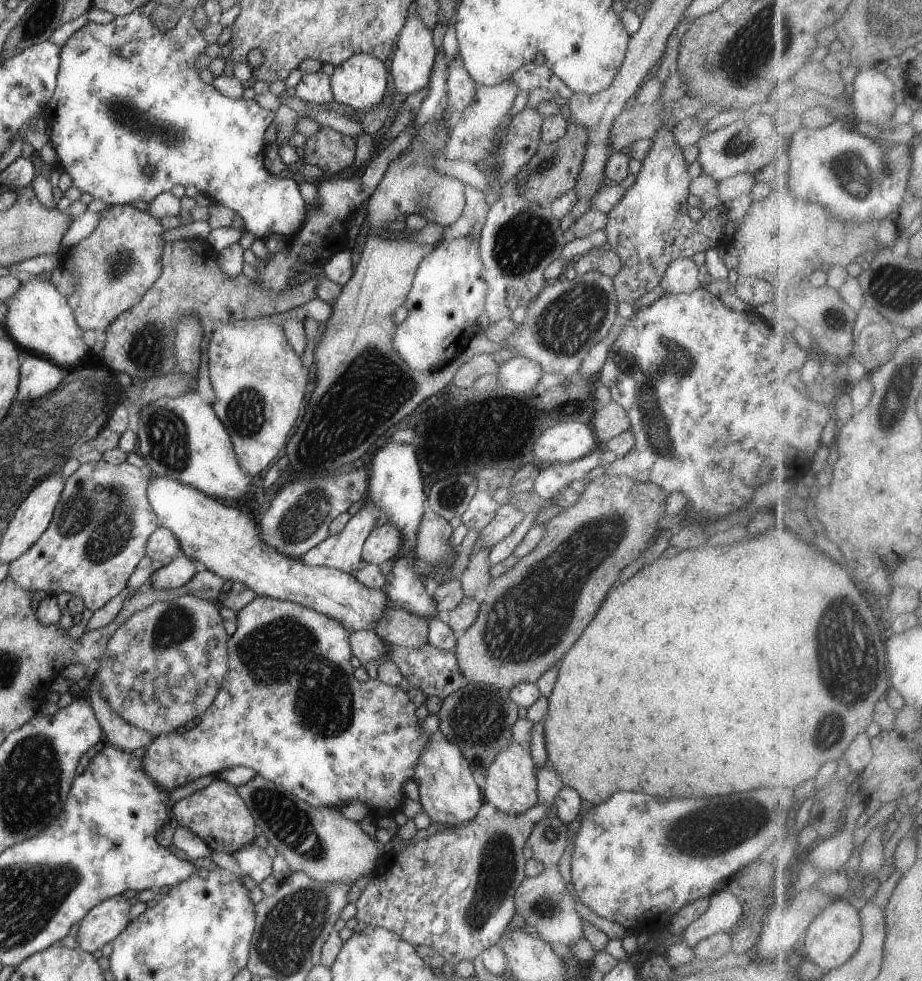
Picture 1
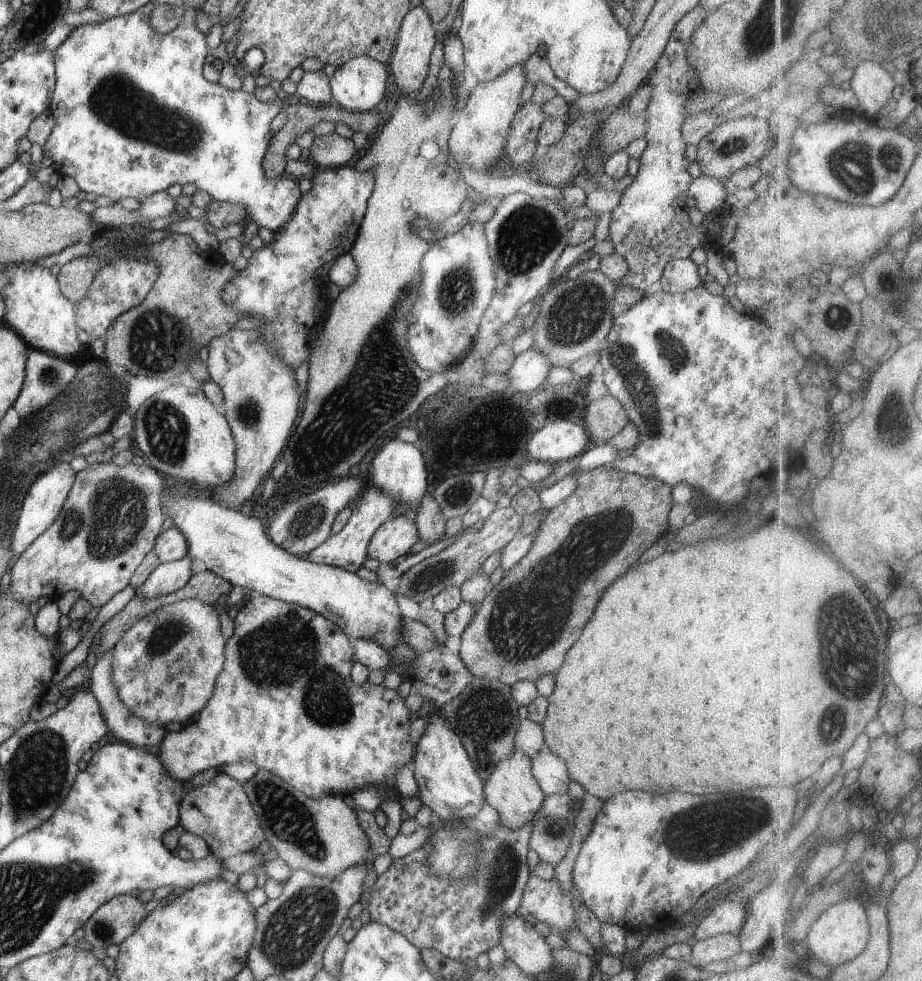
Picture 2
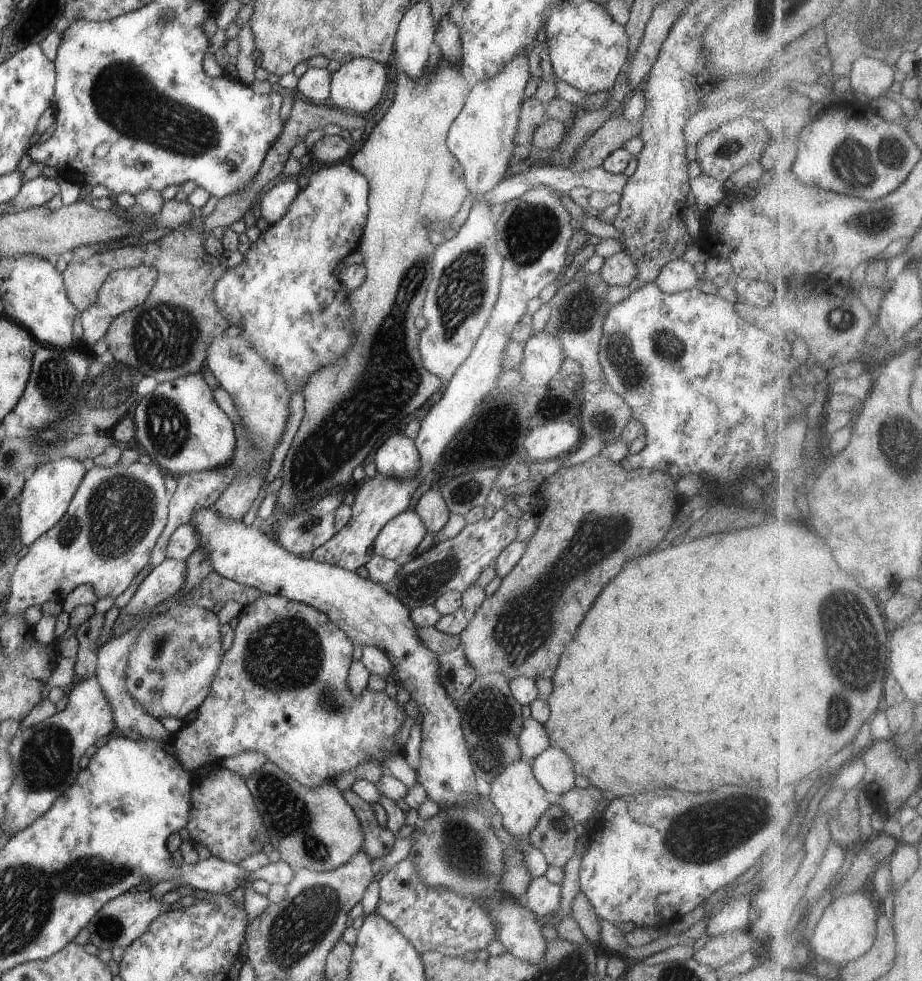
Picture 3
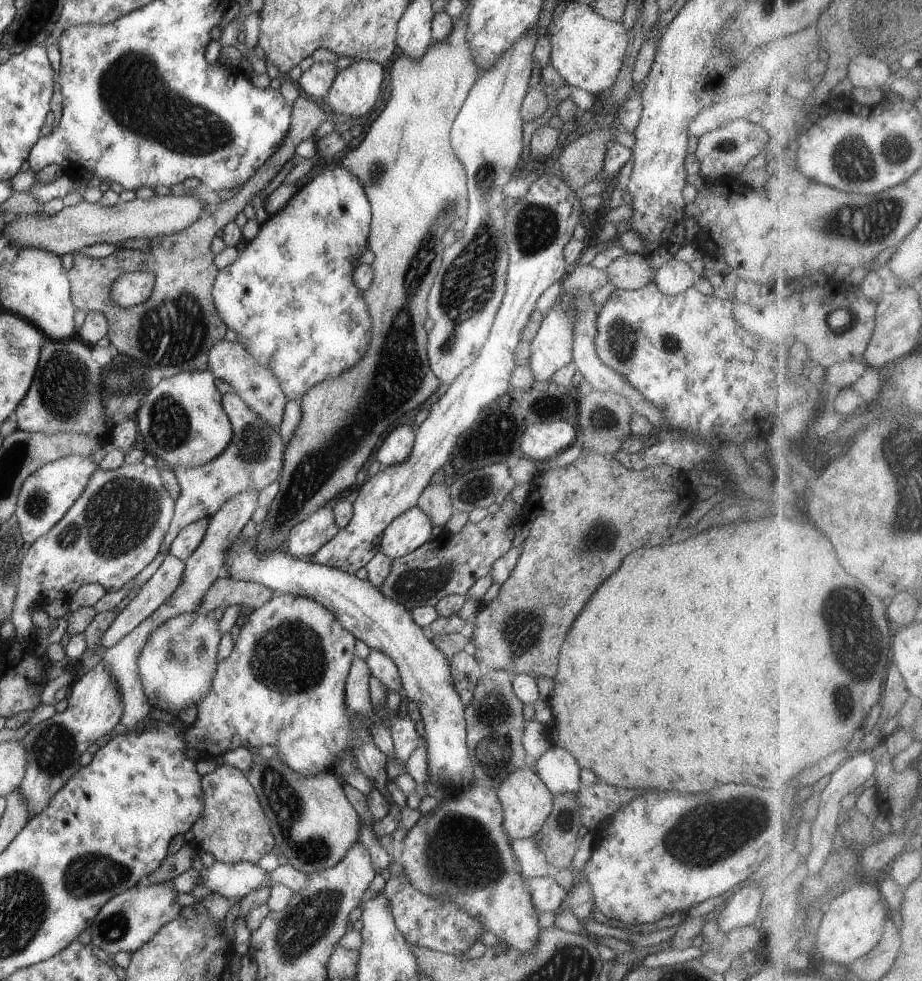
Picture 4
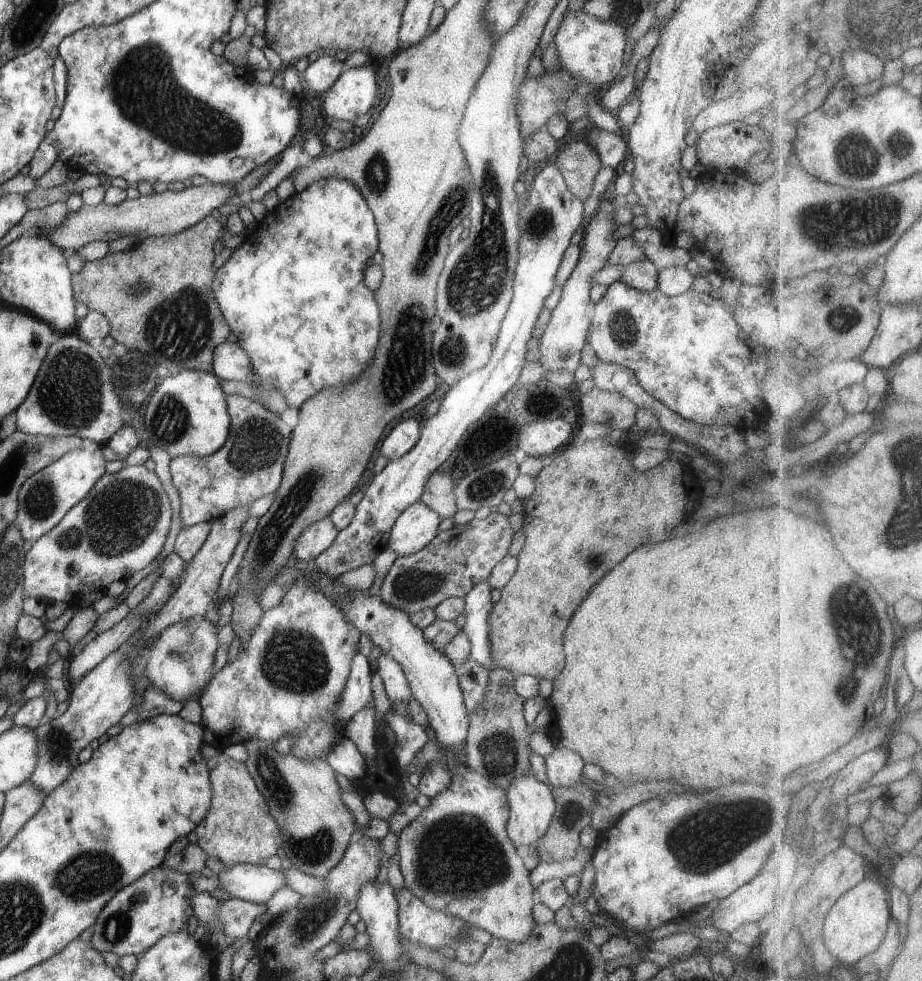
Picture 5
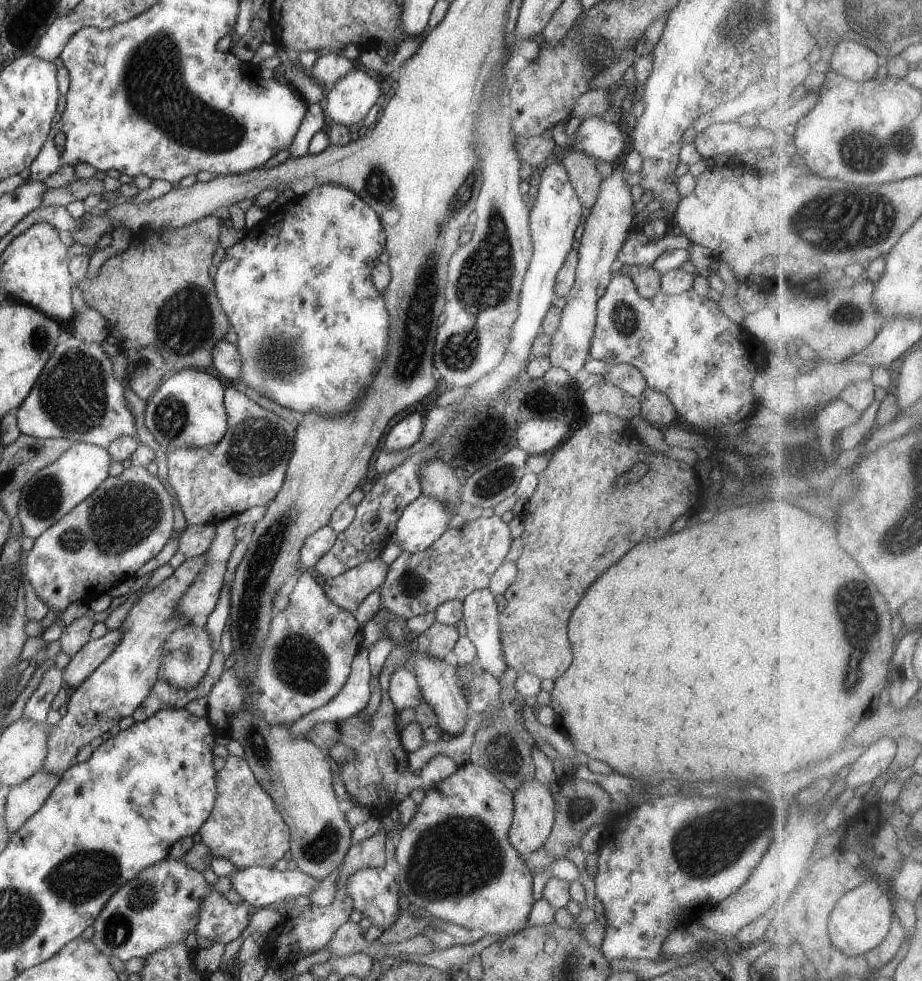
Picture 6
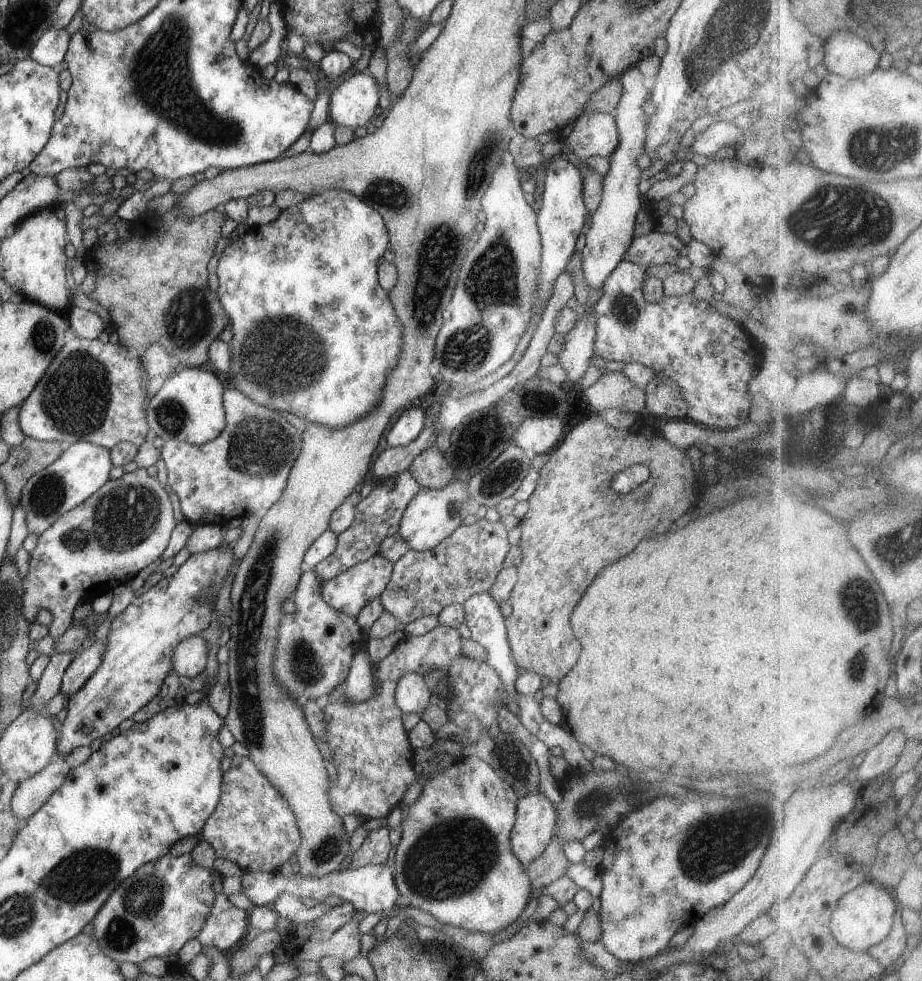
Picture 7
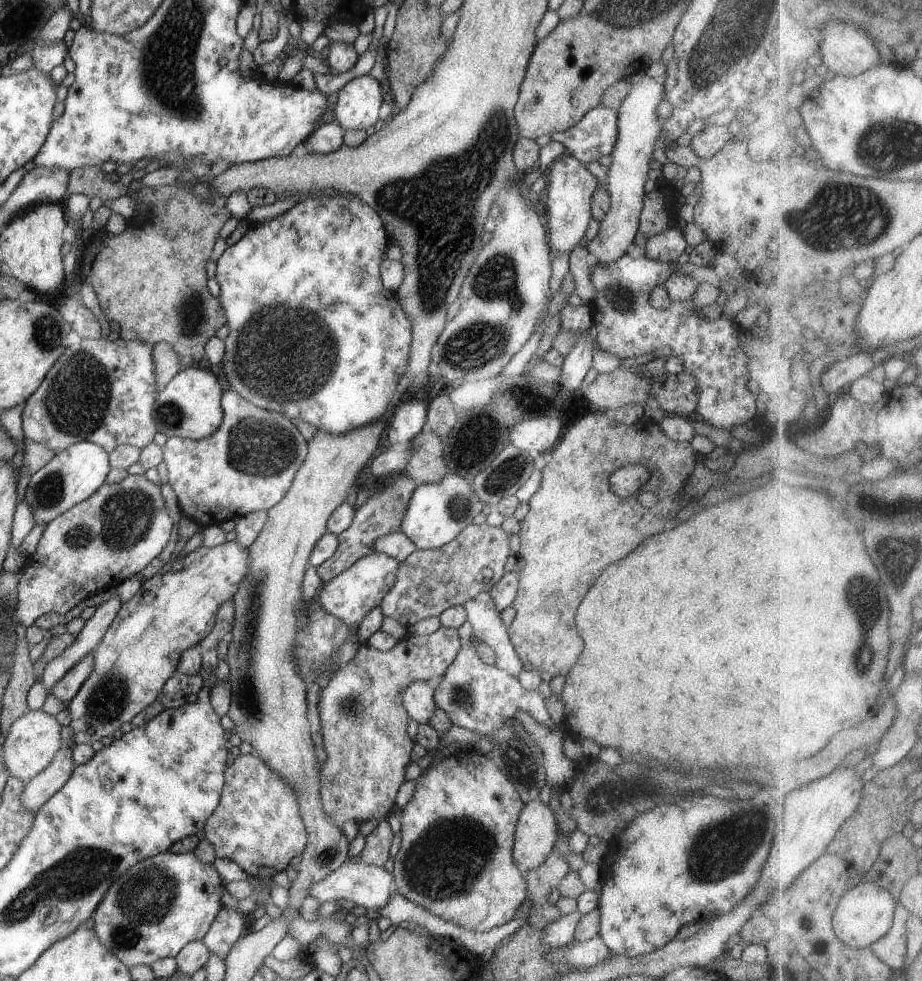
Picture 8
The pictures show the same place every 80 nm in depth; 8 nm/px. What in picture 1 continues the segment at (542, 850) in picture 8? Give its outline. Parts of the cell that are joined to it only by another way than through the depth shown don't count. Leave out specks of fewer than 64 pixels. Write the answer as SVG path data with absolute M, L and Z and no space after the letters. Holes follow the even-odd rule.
M511 741L500 754L496 754L494 762L486 770L483 795L486 803L494 804L498 811L510 816L524 814L539 802L535 766L528 747Z

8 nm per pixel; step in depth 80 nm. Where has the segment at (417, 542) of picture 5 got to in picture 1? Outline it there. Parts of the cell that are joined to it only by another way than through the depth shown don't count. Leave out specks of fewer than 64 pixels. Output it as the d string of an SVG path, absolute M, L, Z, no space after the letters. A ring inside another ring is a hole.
M384 524L374 528L362 550L363 564L380 565L394 560L402 548L402 534L396 526Z

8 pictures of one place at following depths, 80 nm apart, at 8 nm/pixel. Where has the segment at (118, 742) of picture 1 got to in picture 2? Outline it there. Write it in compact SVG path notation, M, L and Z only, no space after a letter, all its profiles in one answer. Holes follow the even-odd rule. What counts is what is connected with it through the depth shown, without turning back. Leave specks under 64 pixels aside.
M112 649L108 650L104 656L97 657L97 662L94 664L94 668L90 670L90 690L94 694L94 698L98 700L100 704L100 714L104 716L104 722L108 726L108 730L112 732L112 735L118 742L126 742L130 746L144 746L144 748L150 746L159 746L162 742L162 738L166 736L165 728L158 728L158 726L148 725L142 720L138 720L130 710L126 710L128 706L124 706L120 702L120 696L116 692L116 686L112 682Z

